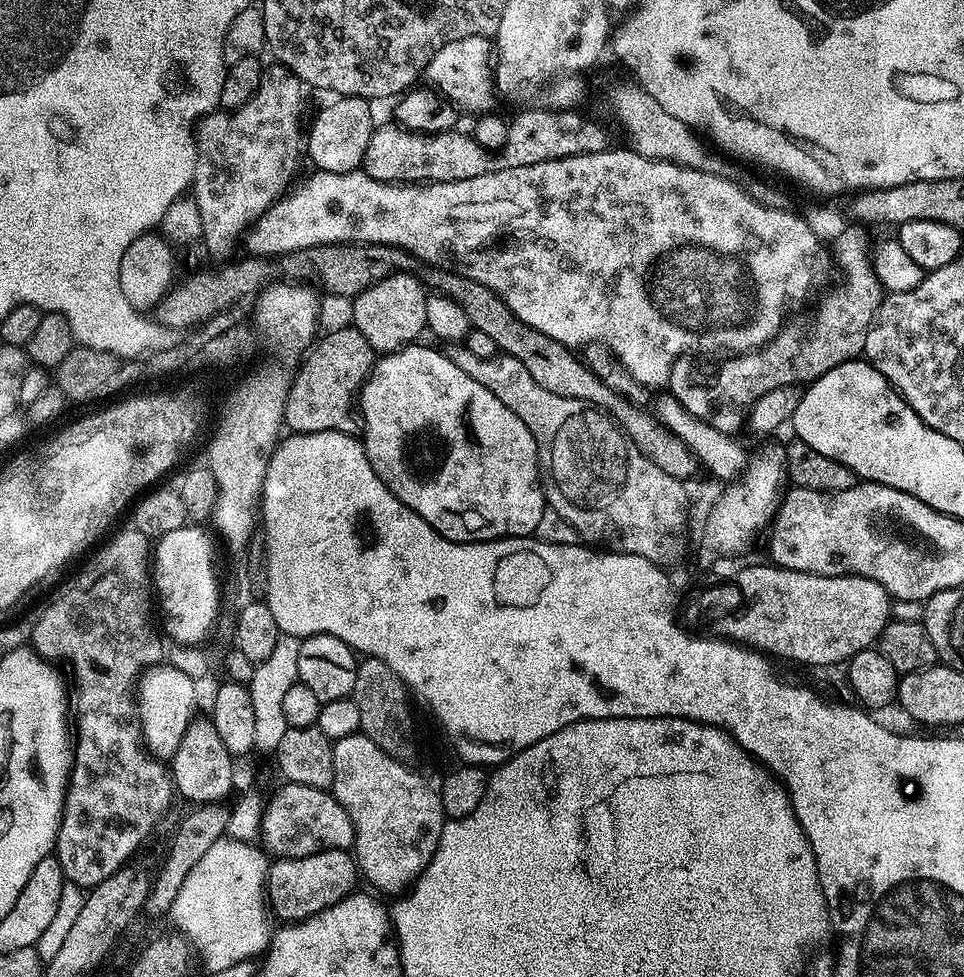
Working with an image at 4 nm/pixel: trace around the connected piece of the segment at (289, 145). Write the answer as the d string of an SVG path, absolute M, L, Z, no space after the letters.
M272 66L260 79L254 98L242 108L228 113L217 110L199 125L196 139L196 165L190 189L201 214L203 243L212 248L228 244L255 224L269 206L289 191L292 175L302 160L302 124L300 128L300 103L305 89L300 79L283 66Z

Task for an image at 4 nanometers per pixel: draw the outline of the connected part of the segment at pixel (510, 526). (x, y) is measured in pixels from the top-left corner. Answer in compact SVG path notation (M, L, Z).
M417 342L381 355L359 399L362 404L364 400L362 443L368 461L384 485L439 536L456 544L502 540L510 536L528 538L539 524L545 523L540 459L536 457L536 443L530 430L526 430L514 410L502 406L502 402L498 402L482 382L474 382L466 370L458 370L443 351Z

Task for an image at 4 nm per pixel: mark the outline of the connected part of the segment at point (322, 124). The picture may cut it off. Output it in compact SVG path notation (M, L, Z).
M336 96L333 99L333 104L328 104L324 109L321 110L320 113L317 114L316 117L312 120L312 125L307 125L306 128L306 156L312 159L312 168L322 171L322 172L355 172L357 169L361 167L364 163L364 155L366 154L366 146L370 146L370 138L372 137L372 133L374 131L374 123L372 124L372 108L373 106L367 99L356 96Z

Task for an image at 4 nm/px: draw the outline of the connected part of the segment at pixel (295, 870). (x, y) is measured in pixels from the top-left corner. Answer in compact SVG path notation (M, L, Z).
M326 850L318 854L310 854L302 858L276 858L268 865L268 876L264 880L266 904L280 922L301 922L316 916L322 910L334 906L340 900L353 895L358 878L358 865L353 853L348 850Z

